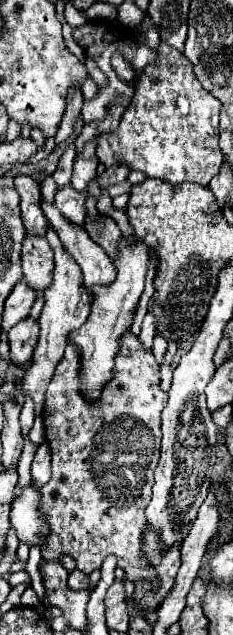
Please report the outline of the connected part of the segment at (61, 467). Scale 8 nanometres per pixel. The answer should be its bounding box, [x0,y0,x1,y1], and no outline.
[41,330,167,582]

